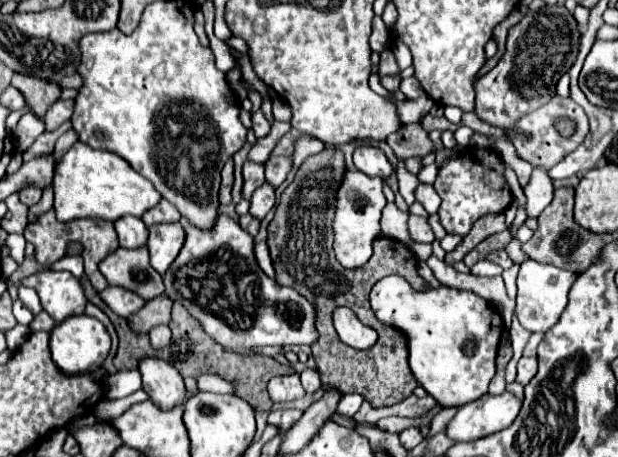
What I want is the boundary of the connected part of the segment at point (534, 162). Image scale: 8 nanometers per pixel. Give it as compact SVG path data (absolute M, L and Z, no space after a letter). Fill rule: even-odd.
M554 95L550 103L546 103L544 107L540 107L540 109L534 111L534 113L524 115L512 129L506 129L506 135L512 139L512 143L516 143L516 155L518 155L520 159L528 161L532 167L542 167L542 169L550 171L560 159L564 159L568 153L572 153L572 151L584 141L584 137L588 135L588 127L590 127L590 125L588 125L588 117L586 117L584 109L582 109L578 103L574 103L572 99L564 99L564 97L560 97L560 95ZM556 117L572 117L572 119L578 123L576 133L574 133L572 137L568 137L568 139L562 137L562 135L554 129L554 119L556 119ZM524 133L528 133L530 137L522 139Z

